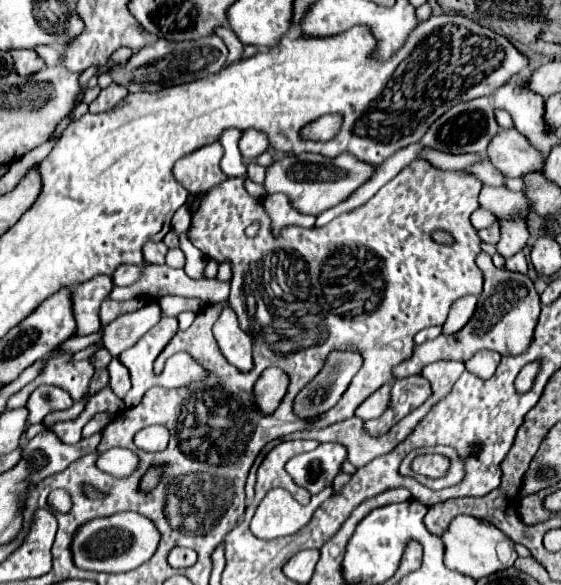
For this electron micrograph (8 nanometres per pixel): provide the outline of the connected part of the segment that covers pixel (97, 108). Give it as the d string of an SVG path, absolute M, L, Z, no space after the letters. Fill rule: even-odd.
M110 84L108 88L104 88L100 92L100 96L90 104L90 112L92 114L100 114L100 112L108 112L112 110L118 102L122 102L126 98L128 90L126 88L120 88L118 84Z

